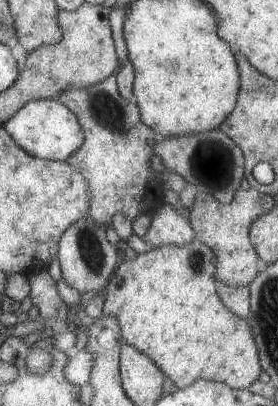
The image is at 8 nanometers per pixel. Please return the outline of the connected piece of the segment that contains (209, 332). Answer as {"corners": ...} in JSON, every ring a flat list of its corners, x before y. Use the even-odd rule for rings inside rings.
{"corners":[[195,238,185,245,156,247,137,254,132,261,124,261,106,286,102,314,118,317,124,342,150,355,178,389,185,389,197,380,220,381,234,389,246,389,262,374,259,346,250,324,228,310,219,295,217,264,212,247]]}

